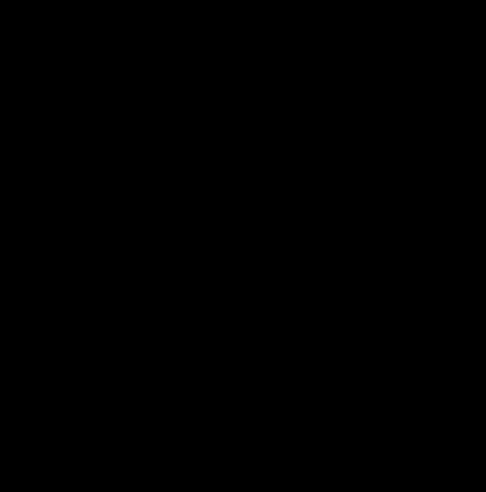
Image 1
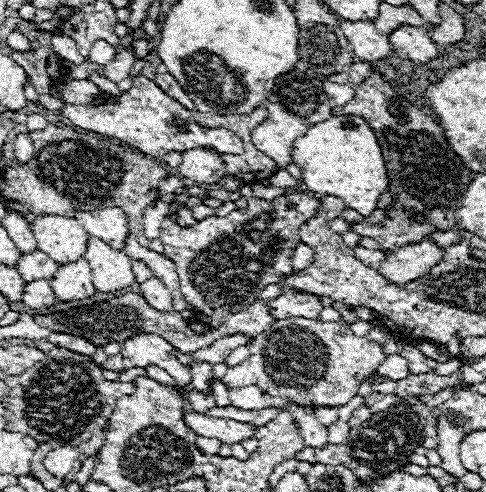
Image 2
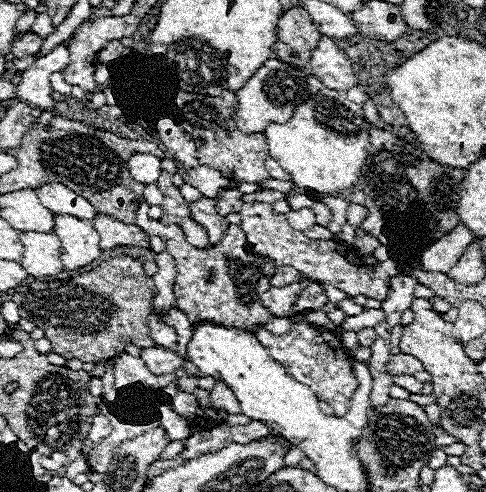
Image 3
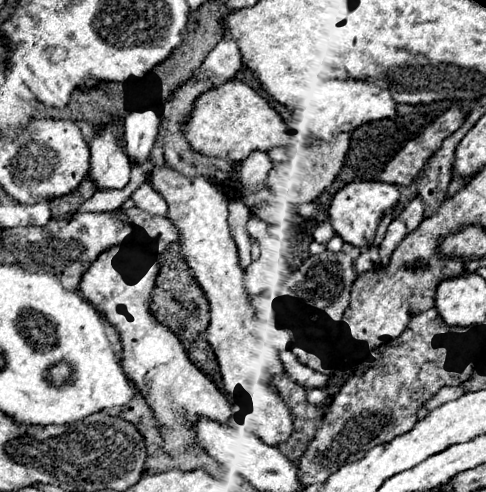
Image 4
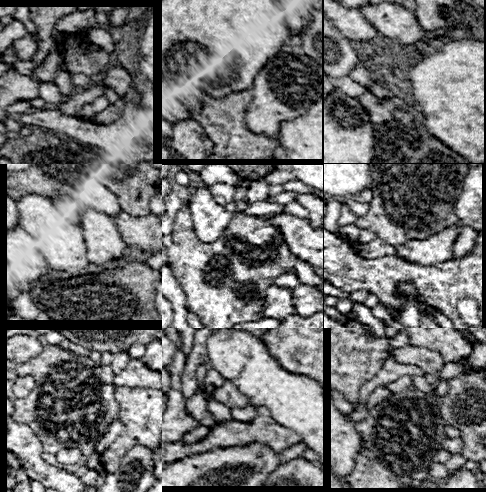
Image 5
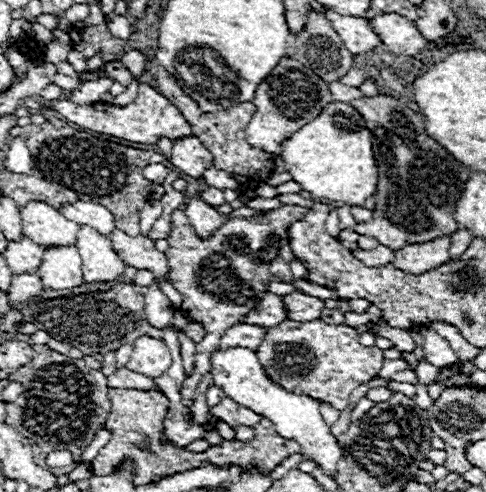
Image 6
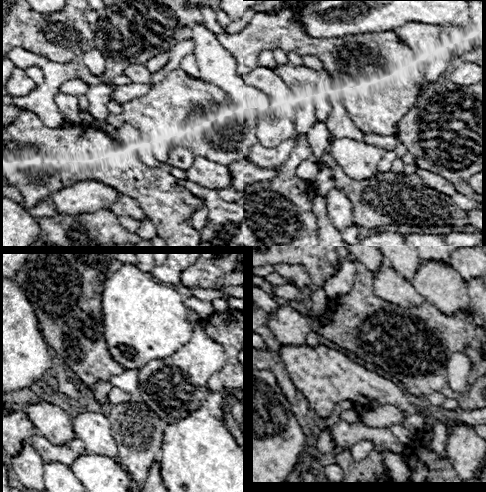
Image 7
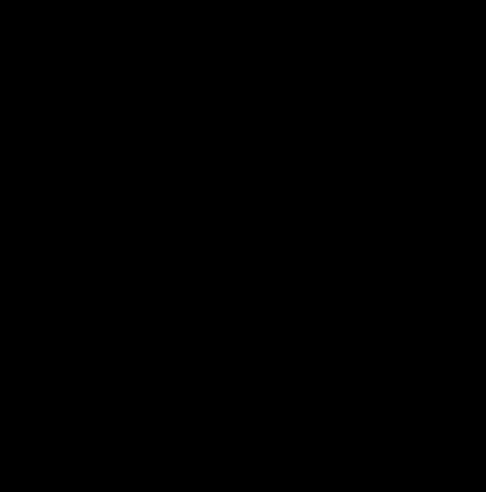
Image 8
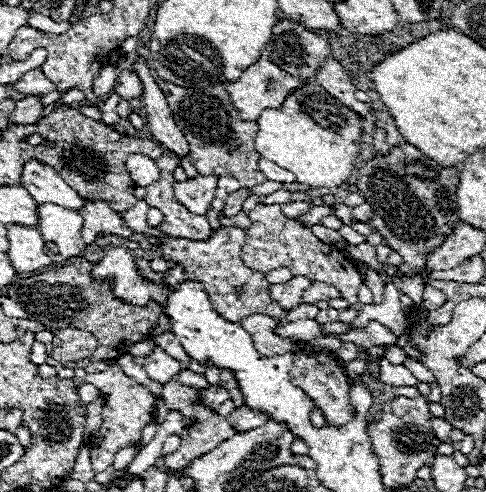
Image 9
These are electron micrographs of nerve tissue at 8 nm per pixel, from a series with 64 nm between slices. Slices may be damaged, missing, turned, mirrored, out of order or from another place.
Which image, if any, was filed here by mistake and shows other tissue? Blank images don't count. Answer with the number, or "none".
4

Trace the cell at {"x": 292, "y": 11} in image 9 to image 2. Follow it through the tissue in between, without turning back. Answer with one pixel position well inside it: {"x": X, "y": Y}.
{"x": 370, "y": 46}

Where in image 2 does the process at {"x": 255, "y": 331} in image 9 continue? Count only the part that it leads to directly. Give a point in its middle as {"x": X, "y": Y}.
{"x": 314, "y": 364}

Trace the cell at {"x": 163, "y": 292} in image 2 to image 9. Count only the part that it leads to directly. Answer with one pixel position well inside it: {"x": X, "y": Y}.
{"x": 167, "y": 341}

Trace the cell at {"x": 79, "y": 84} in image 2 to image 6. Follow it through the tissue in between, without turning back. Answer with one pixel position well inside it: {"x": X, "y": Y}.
{"x": 90, "y": 93}

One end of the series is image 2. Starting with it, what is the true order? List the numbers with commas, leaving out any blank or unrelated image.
2, 7, 6, 5, 3, 9

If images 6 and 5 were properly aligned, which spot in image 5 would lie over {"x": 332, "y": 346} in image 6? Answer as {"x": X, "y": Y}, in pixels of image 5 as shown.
{"x": 344, "y": 337}

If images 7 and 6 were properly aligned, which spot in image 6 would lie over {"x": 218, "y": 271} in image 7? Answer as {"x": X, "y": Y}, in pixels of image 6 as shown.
{"x": 273, "y": 220}

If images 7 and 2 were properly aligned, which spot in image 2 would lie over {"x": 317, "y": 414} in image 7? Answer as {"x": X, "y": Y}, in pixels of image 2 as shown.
{"x": 149, "y": 81}

